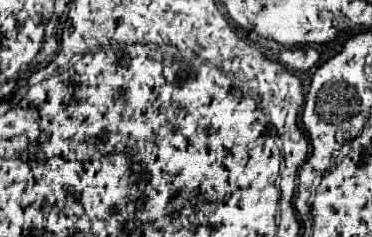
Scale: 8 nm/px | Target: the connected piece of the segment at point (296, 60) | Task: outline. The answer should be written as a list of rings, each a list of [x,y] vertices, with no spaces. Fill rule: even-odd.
[[[312,46],[304,48],[286,48],[280,52],[280,62],[294,70],[308,70],[320,62],[320,52]]]

